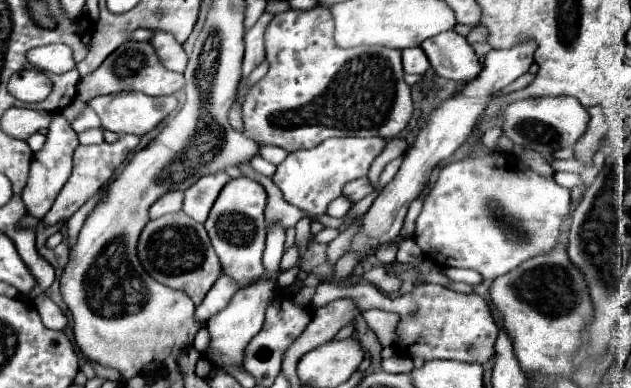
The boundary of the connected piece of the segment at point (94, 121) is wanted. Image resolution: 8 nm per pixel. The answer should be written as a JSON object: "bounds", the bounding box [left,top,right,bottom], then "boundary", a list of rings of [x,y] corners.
{"bounds":[72,108,100,134],"boundary":[[[86,108],[84,114],[72,122],[72,128],[78,134],[91,128],[100,128],[100,118]]]}

